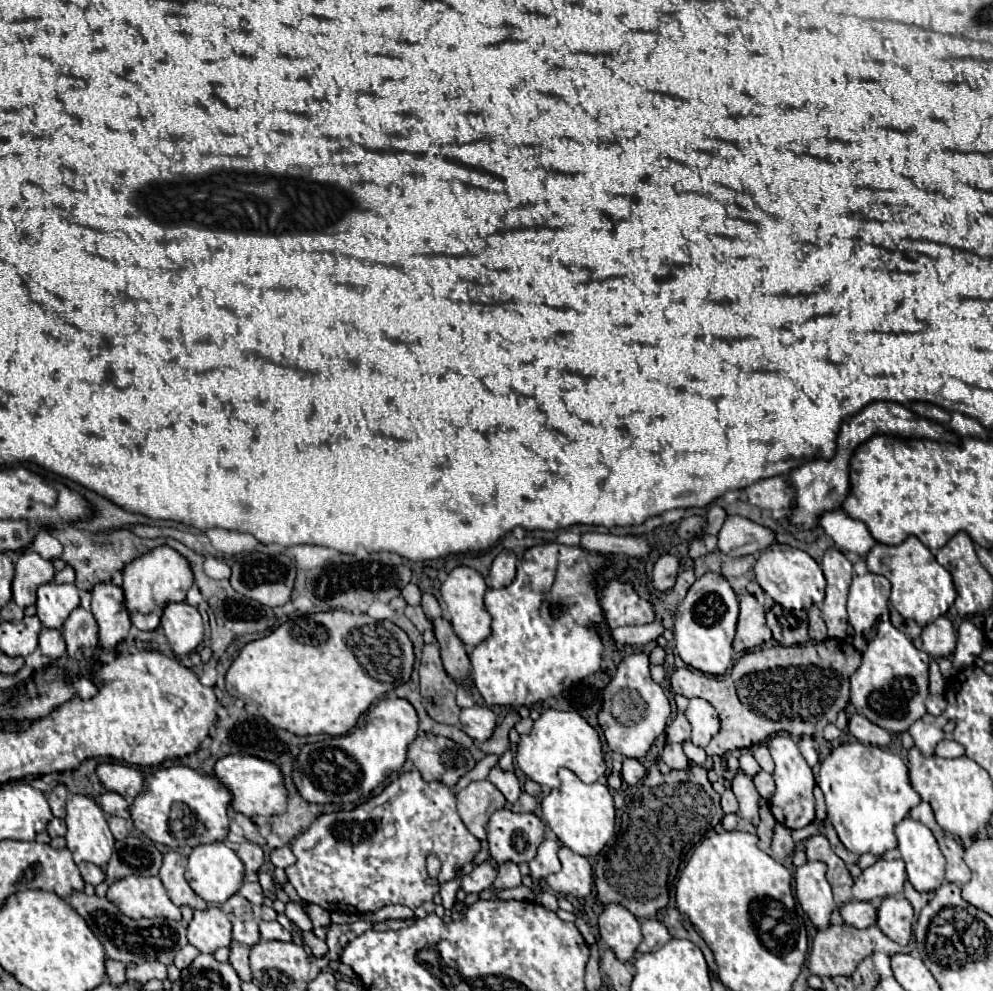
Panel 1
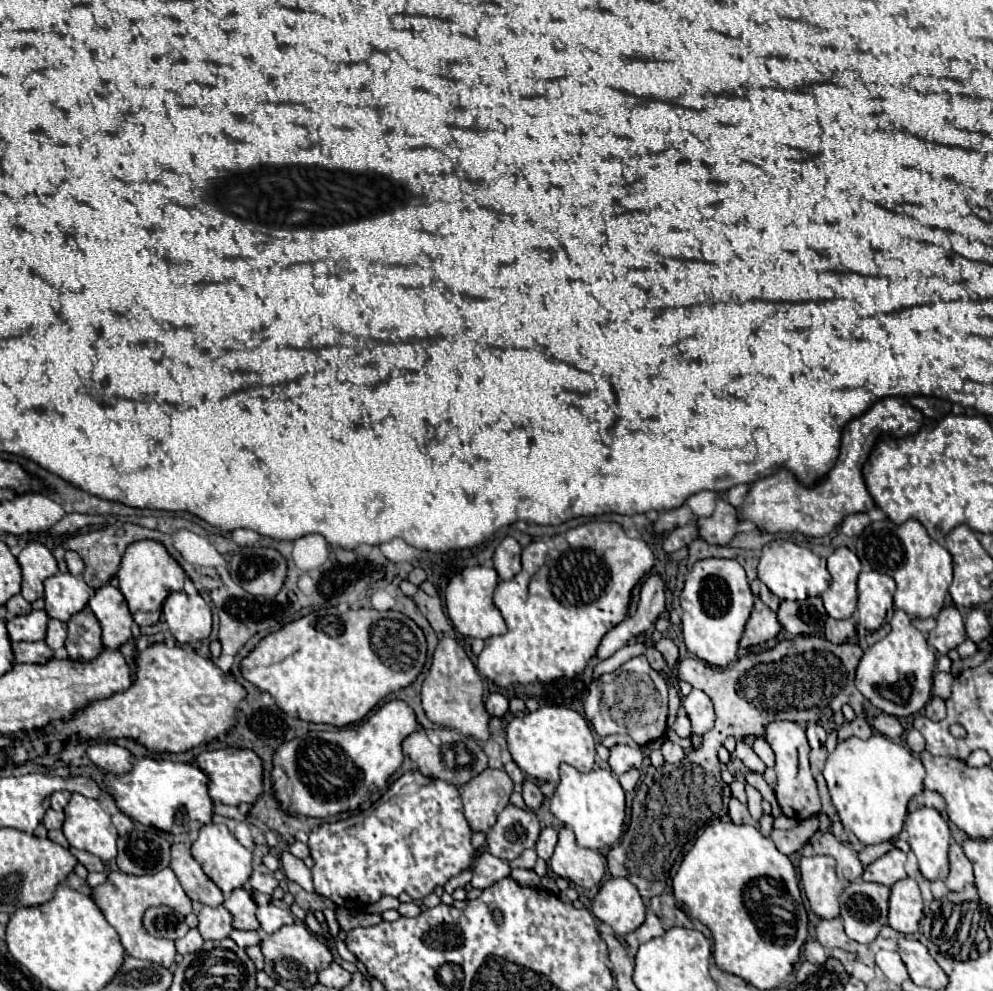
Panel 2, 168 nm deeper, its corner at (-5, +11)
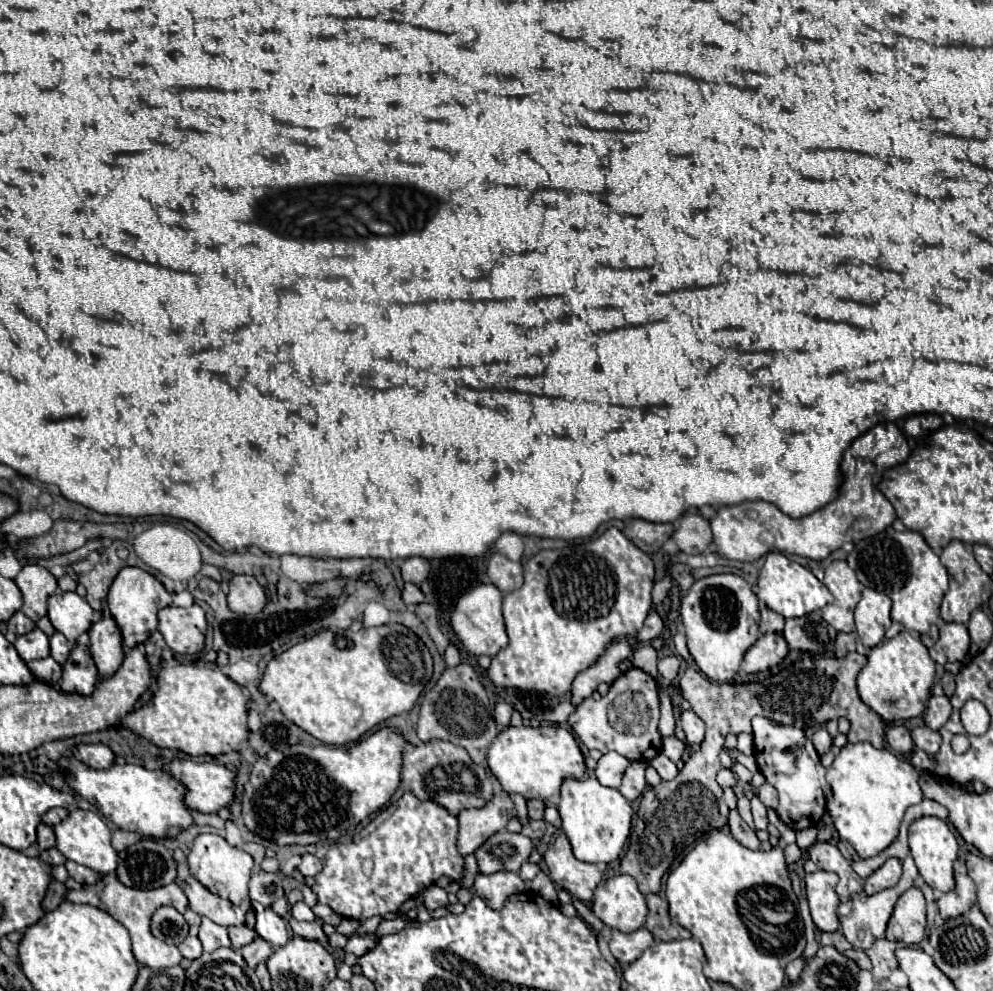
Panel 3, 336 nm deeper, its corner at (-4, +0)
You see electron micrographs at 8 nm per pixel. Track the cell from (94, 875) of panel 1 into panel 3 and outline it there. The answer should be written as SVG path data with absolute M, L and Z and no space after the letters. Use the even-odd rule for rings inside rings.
M67 860L67 862L65 862L65 868L67 868L69 876L71 876L75 882L83 884L83 886L91 886L91 884L97 882L97 872L89 870L87 866L81 866L81 864L77 864L77 862Z

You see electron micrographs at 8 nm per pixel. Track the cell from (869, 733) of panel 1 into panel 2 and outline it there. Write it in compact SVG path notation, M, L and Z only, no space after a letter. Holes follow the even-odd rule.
M886 713L876 715L876 717L872 719L872 727L874 727L878 733L882 733L882 735L886 735L886 737L890 737L890 739L898 739L898 737L902 735L902 731L900 731L900 721L898 721L896 717L892 717L892 715L886 715Z

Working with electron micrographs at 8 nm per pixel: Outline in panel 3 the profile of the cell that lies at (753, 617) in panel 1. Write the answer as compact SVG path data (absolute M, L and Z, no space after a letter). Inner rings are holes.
M767 633L759 638L753 648L743 658L743 670L747 674L757 674L773 668L773 664L779 664L789 652L789 646L783 636L775 633Z

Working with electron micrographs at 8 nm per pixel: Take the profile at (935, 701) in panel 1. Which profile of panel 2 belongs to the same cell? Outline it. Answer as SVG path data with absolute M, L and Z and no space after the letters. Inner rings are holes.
M936 695L930 699L930 703L924 707L924 715L932 721L942 721L946 717L946 705L944 699L938 699Z

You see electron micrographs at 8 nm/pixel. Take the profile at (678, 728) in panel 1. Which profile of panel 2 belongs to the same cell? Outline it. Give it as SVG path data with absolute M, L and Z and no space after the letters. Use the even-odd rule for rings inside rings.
M678 711L678 717L674 721L674 731L678 733L678 737L688 737L692 733L692 727L690 727L690 719L684 711Z

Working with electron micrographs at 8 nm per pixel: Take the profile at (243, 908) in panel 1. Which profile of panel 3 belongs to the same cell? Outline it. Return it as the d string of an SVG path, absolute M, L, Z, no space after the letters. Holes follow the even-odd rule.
M231 926L231 928L229 928L229 938L231 938L231 948L233 948L233 950L239 950L239 948L251 944L251 942L255 940L255 936L257 936L257 934L255 934L253 930L249 930L247 926L241 926L241 928Z

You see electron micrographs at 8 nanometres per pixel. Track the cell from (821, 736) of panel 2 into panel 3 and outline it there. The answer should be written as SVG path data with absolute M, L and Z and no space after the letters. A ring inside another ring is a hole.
M821 726L821 728L818 728L813 733L811 741L819 755L829 752L829 748L833 746L833 738L829 736L829 732L827 732L827 728L825 728L825 726Z

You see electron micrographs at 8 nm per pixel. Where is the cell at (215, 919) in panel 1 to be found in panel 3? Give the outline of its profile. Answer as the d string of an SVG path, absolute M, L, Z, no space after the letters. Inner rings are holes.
M203 918L201 926L199 926L199 940L201 940L205 952L213 952L221 946L231 946L229 936L227 936L227 928L215 924L209 918Z

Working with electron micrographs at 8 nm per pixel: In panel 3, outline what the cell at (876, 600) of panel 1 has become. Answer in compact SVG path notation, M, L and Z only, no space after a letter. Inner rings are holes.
M871 588L863 590L863 596L853 612L857 634L863 646L873 648L883 640L885 622L891 622L889 610L891 610L891 598L887 594L871 590Z

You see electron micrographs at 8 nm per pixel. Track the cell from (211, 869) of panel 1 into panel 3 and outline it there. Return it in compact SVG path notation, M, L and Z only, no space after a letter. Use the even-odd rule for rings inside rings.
M201 834L195 838L189 856L187 856L187 864L189 864L189 872L191 876L201 882L209 892L217 894L219 898L225 898L233 904L241 904L249 898L249 878L251 878L251 868L253 868L253 858L243 852L237 850L233 846L227 844L225 838L217 836L217 834Z

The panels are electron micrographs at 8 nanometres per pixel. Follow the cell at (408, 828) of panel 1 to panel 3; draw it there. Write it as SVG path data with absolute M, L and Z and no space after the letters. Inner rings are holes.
M403 794L399 804L389 808L387 820L381 822L375 832L361 842L347 846L333 844L329 848L323 860L323 872L315 878L313 892L321 904L353 920L395 912L403 902L435 884L441 876L455 882L461 878L463 856L455 846L457 830L457 818L443 806L431 802L431 808L425 808L413 794Z

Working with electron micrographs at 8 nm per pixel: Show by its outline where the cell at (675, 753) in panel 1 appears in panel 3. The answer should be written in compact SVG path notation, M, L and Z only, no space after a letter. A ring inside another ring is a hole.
M659 754L657 758L653 758L649 764L659 772L659 776L663 780L673 780L677 776L677 766L667 756L663 756L663 754Z

